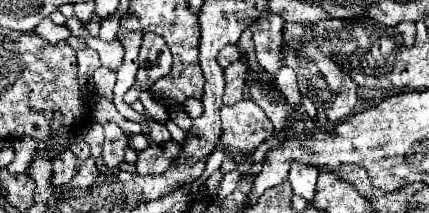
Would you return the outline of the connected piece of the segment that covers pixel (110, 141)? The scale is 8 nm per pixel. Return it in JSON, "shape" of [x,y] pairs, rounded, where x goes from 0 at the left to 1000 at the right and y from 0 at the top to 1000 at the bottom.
{"shape":[[[252,573],[240,587],[245,657],[240,676],[238,728],[252,728],[252,709],[256,690],[263,690],[263,704],[275,685],[296,685],[298,653],[280,596],[261,573]]]}

